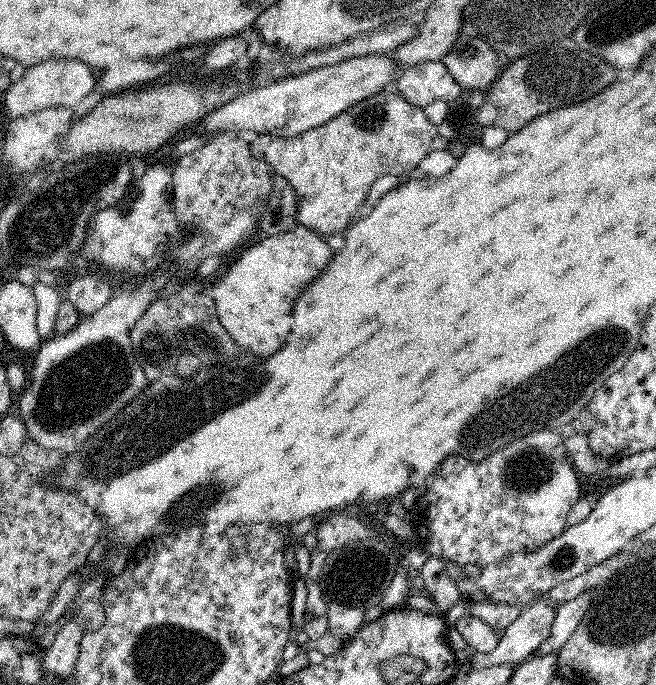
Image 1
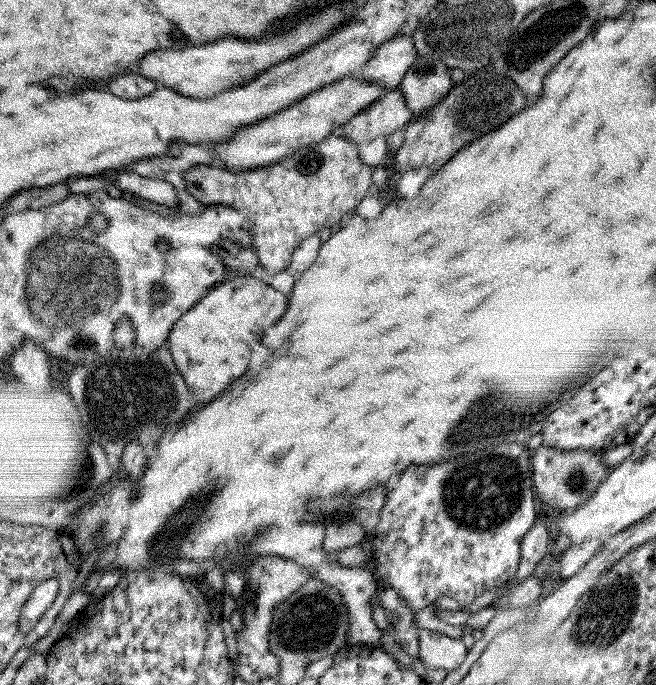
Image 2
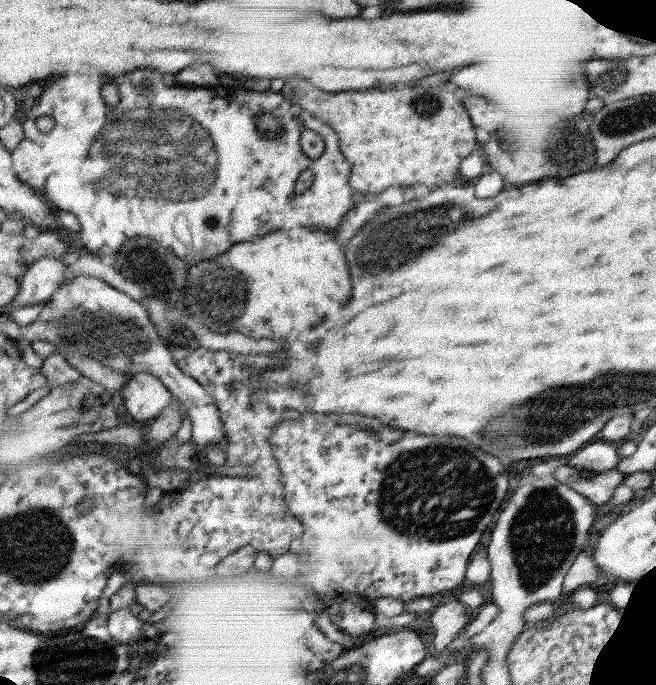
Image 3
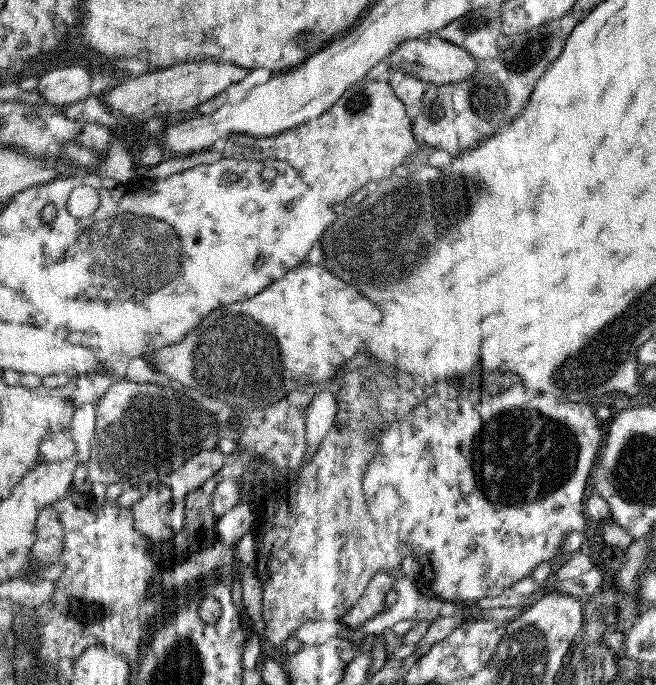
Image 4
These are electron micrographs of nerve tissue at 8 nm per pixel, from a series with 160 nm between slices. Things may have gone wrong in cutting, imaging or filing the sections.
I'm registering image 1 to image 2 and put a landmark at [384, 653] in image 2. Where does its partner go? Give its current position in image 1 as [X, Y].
[420, 614]

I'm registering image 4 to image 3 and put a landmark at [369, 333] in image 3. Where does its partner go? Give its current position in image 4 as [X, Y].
[394, 328]

